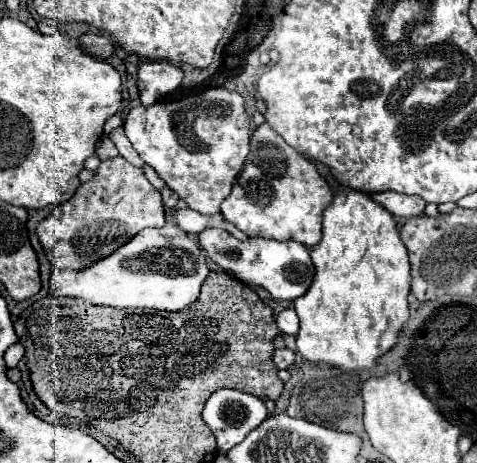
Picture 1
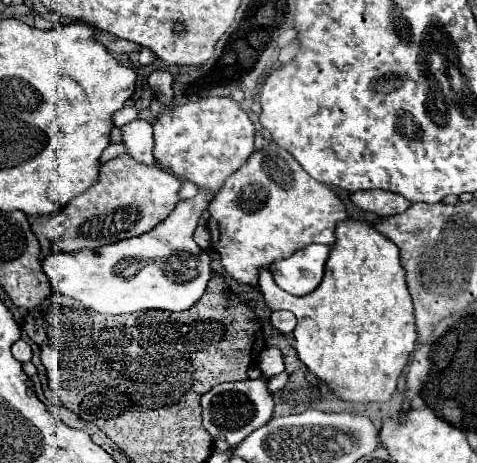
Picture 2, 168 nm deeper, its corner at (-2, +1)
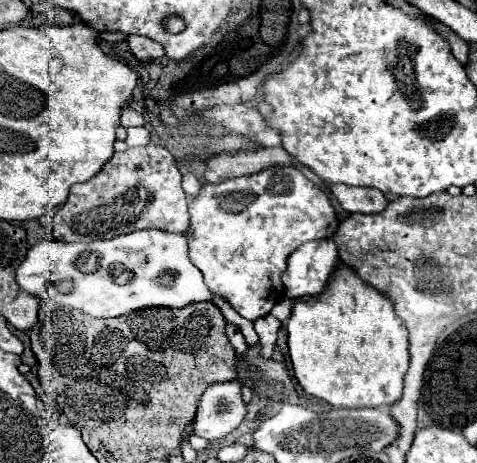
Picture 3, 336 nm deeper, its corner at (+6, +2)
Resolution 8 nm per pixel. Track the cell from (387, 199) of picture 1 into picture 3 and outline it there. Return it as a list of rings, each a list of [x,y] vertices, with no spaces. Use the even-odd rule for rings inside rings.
[[[332,184],[332,194],[344,206],[346,212],[364,212],[364,214],[376,214],[382,212],[388,204],[386,196],[376,188],[360,188],[360,186],[348,186],[348,184]]]

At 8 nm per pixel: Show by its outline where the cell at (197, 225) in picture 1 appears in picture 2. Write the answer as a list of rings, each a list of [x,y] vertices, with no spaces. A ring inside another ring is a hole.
[[[342,221],[336,227],[336,243],[326,261],[326,273],[316,291],[304,297],[284,293],[272,279],[270,273],[260,271],[260,289],[270,309],[288,309],[296,315],[298,325],[294,329],[294,347],[300,361],[322,379],[338,399],[350,403],[384,403],[390,401],[398,379],[414,351],[416,325],[412,299],[406,287],[406,275],[400,265],[398,247],[372,229],[366,221]]]

